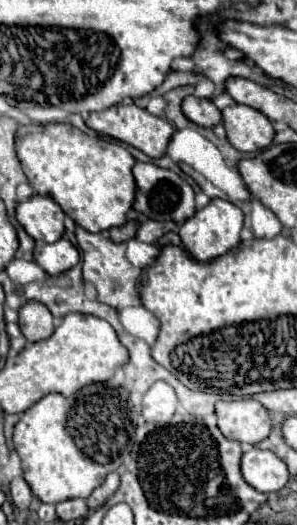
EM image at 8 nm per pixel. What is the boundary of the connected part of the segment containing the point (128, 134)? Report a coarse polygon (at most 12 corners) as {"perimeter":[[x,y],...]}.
{"perimeter":[[135,104],[91,112],[91,130],[161,158],[175,132]]}

